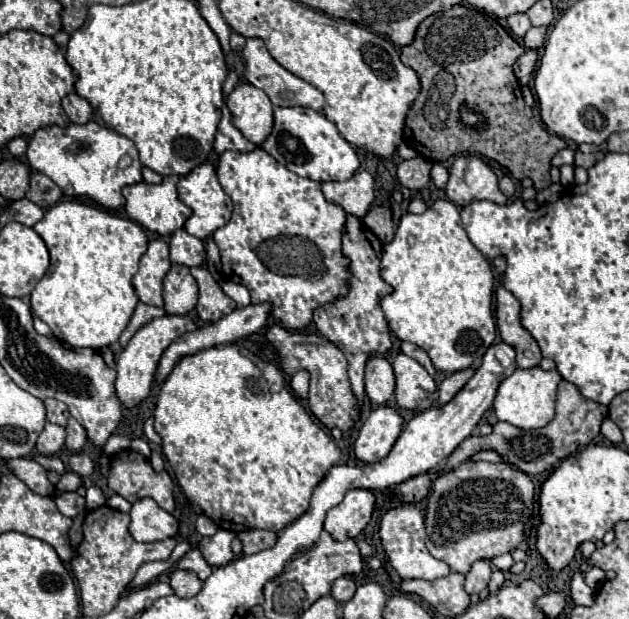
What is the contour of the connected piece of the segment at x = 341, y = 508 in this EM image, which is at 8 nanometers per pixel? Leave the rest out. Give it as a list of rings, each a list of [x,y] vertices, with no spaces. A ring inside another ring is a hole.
[[[350,489],[344,501],[332,507],[326,515],[324,529],[338,541],[354,539],[370,521],[376,497],[370,489]]]

